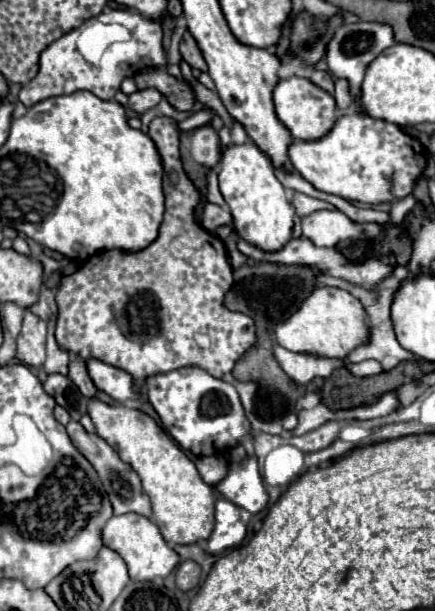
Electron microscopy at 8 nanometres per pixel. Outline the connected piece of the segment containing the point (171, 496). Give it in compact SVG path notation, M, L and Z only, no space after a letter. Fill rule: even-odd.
M99 398L89 400L89 416L95 432L105 438L119 456L133 466L143 482L143 490L151 498L153 520L167 542L193 544L207 540L215 524L215 496L209 484L203 482L195 464L171 440L171 436L145 412L123 404L109 406Z

